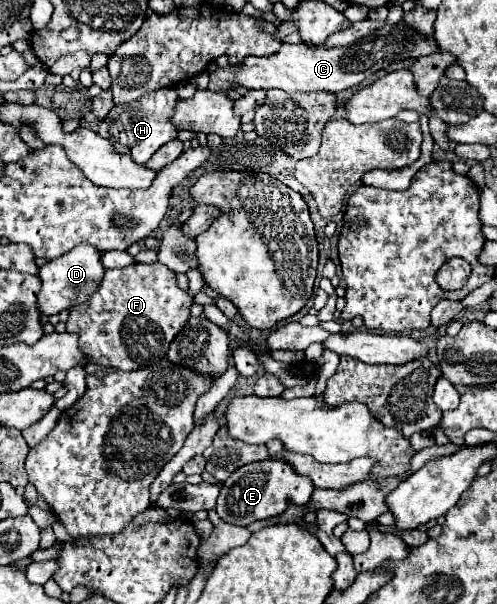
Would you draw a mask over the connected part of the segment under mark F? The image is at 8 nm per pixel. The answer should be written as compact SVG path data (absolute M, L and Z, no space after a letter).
M133 263L123 269L107 269L97 291L81 305L69 309L67 329L79 335L81 353L89 363L133 371L153 365L167 355L169 343L189 319L193 297L179 289L175 273L163 263Z

